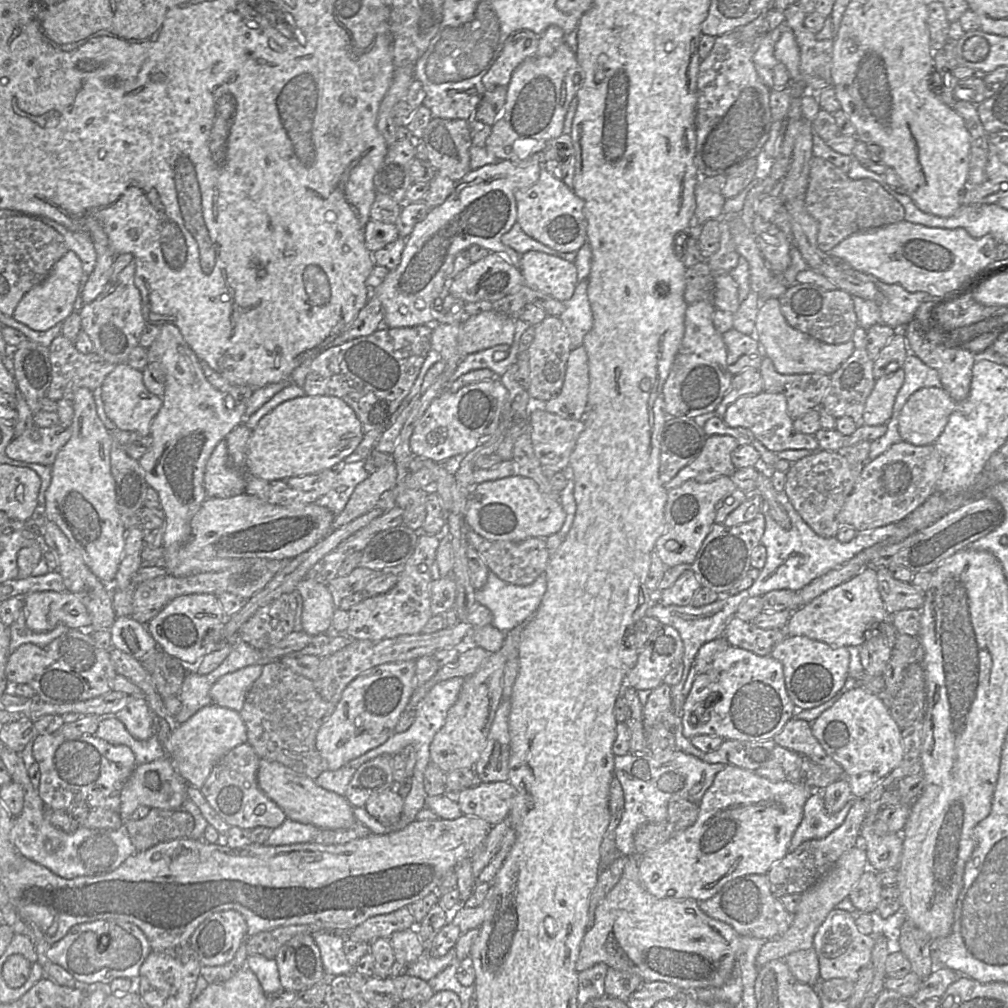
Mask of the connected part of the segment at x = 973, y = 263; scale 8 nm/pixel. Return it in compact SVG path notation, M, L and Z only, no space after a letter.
M903 220L855 233L840 242L829 254L852 269L873 275L886 284L899 284L908 292L925 292L932 297L941 297L957 289L980 269L994 265L997 245L991 234L975 239L964 228L926 227Z

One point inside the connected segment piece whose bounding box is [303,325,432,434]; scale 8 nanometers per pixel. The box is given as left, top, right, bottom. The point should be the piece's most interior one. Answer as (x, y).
(373, 374)

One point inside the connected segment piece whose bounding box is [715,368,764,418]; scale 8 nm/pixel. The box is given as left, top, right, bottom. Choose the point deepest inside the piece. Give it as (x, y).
(748, 382)

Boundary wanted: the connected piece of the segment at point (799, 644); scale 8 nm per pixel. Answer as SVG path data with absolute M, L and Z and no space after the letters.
M787 636L774 647L770 656L782 663L787 693L797 709L814 708L828 701L844 686L849 676L850 653L846 647L833 647L806 636Z

